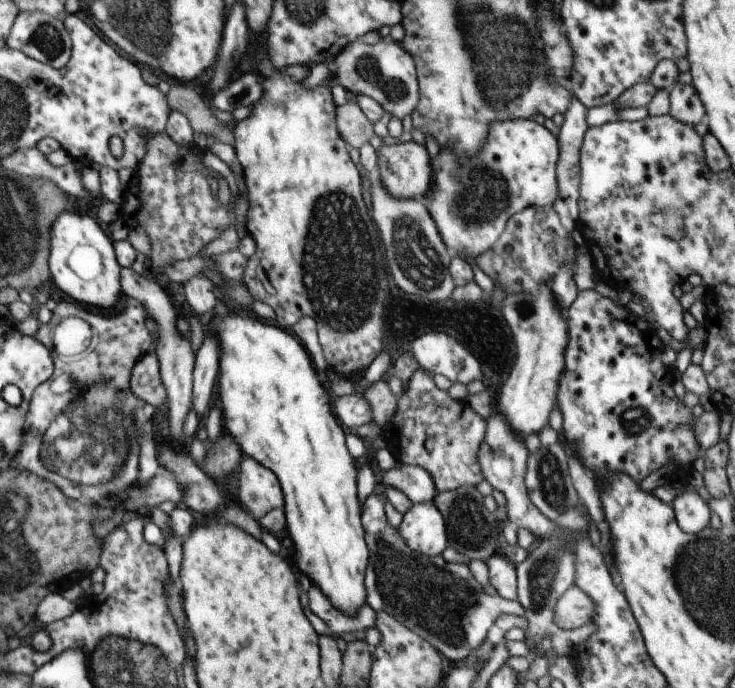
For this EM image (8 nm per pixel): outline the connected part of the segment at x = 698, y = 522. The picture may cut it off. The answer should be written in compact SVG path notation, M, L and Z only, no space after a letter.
M682 488L672 506L676 522L684 532L694 534L708 528L711 509L698 494L685 492Z

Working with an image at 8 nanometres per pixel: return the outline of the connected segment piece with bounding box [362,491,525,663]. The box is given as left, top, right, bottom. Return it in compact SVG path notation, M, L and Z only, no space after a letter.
M372 492L366 502L364 502L364 510L362 510L362 524L366 530L366 544L370 548L370 570L366 572L366 600L367 603L375 610L376 613L385 612L395 617L406 628L421 636L448 660L455 663L456 660L472 659L476 649L486 641L486 634L492 628L492 624L498 615L502 613L515 614L525 616L525 608L520 601L511 601L502 598L500 595L489 596L484 592L483 586L480 585L466 563L455 564L449 563L442 558L427 557L413 550L404 542L398 528L394 528L390 521L384 521L385 516L385 500L380 494Z

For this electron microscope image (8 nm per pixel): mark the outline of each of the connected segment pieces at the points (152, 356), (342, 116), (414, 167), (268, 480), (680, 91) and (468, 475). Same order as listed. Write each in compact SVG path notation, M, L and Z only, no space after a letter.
M154 350L142 356L131 372L129 387L138 398L142 398L144 402L154 407L166 403L167 392L160 376L159 360Z
M351 98L348 103L337 107L337 129L349 148L355 149L369 143L375 134L373 122Z
M413 140L407 143L382 146L378 151L378 170L383 185L398 198L423 200L425 192L431 184L431 159L424 145Z
M253 458L241 460L238 468L239 491L241 505L252 513L259 522L272 509L284 506L284 494L278 478L264 466L256 464Z
M676 83L670 90L669 101L669 114L684 124L695 126L704 118L704 106L688 84Z
M422 368L413 373L409 388L398 397L395 417L396 458L407 465L418 465L429 472L438 493L461 486L475 486L485 479L478 462L478 451L487 431L483 419L464 401L453 400L447 390L435 385L431 374Z

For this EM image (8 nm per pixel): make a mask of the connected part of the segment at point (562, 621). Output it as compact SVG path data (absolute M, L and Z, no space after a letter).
M576 584L557 602L553 621L555 628L570 630L593 622L596 614L594 601Z

